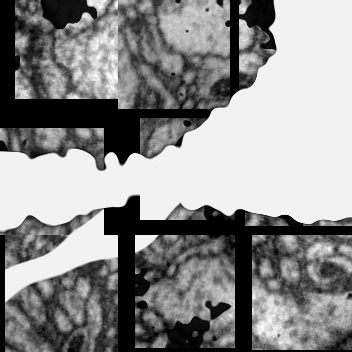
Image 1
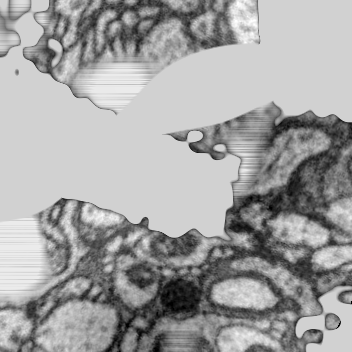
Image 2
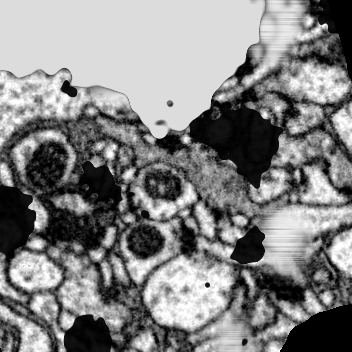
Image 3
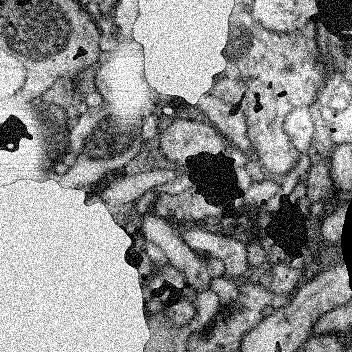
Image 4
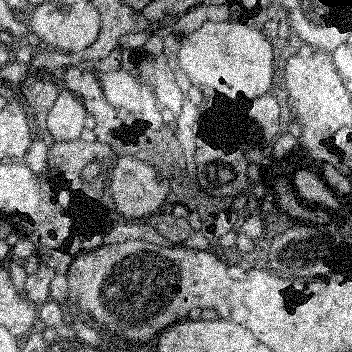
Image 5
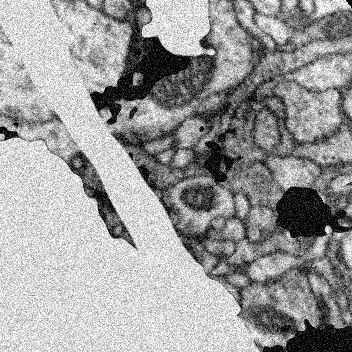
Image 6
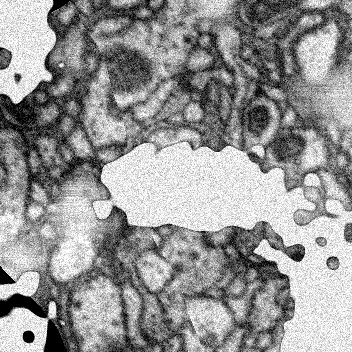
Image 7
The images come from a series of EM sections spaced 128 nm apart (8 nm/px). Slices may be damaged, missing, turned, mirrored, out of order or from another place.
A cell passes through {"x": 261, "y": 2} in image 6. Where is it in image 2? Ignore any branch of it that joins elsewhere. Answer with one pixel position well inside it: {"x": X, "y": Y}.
{"x": 73, "y": 4}

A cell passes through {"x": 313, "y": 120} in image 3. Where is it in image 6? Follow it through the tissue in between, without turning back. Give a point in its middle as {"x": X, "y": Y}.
{"x": 309, "y": 116}

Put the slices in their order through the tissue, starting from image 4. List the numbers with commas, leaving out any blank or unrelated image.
4, 2, 1, 7, 5, 3, 6

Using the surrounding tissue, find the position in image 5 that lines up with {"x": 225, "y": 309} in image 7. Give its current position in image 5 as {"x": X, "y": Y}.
{"x": 96, "y": 28}

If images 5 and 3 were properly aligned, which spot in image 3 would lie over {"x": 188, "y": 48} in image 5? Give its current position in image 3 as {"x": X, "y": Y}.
{"x": 239, "y": 284}

